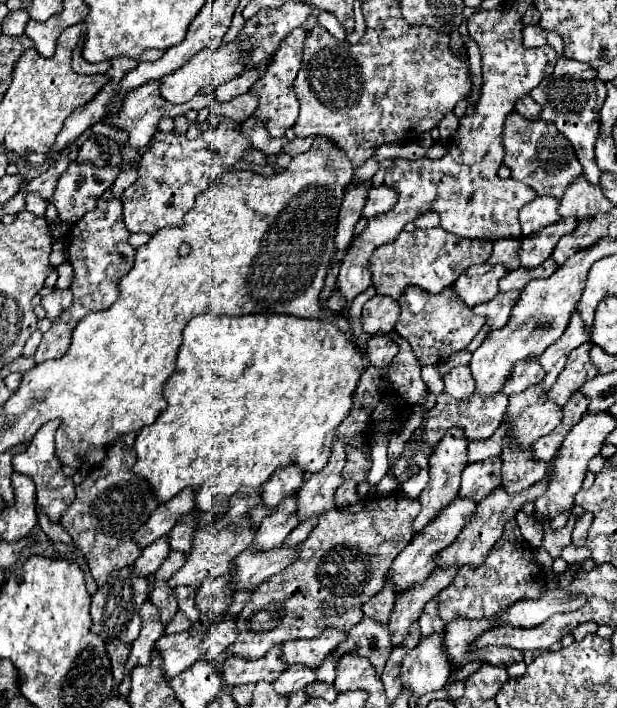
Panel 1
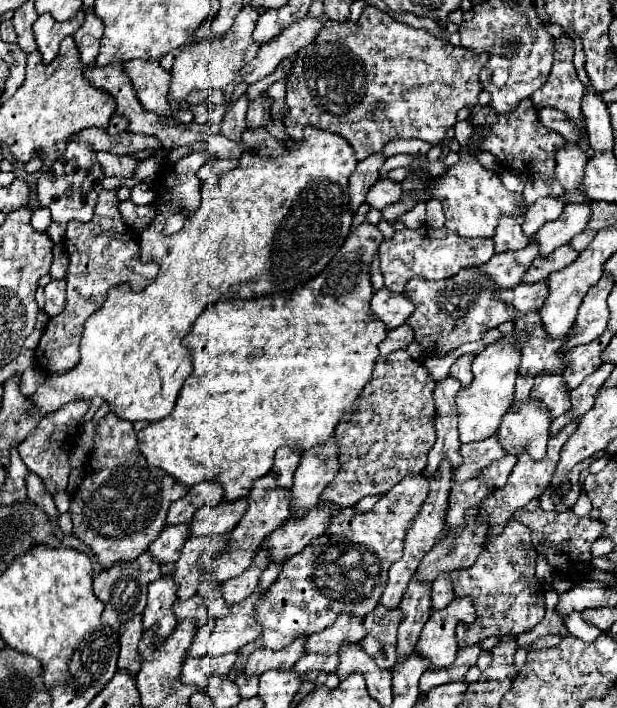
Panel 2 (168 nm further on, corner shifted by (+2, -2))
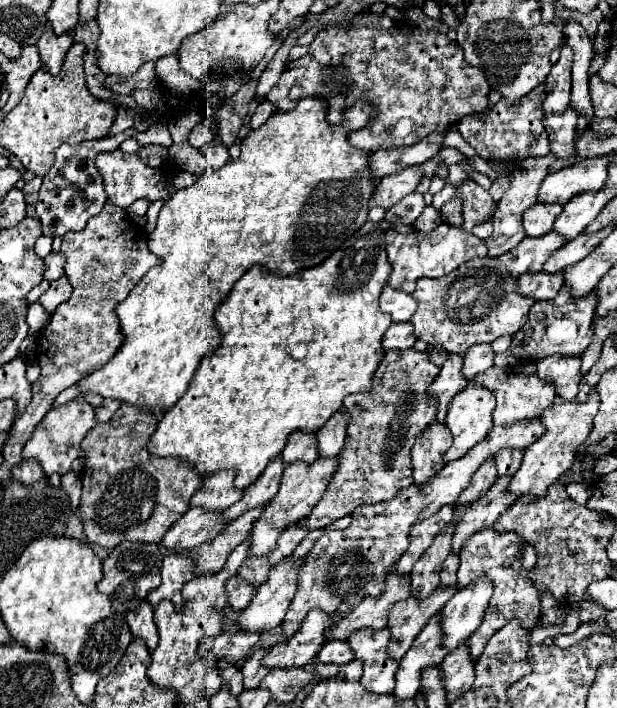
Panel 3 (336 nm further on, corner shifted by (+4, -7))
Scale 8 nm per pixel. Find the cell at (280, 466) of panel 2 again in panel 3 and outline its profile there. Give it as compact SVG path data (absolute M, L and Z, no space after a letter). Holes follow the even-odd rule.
M296 431L290 439L288 439L288 443L286 443L286 447L284 447L284 451L282 451L282 461L284 463L294 463L294 461L306 461L308 465L310 463L314 463L316 461L316 435L308 435L308 433L300 433L300 431Z

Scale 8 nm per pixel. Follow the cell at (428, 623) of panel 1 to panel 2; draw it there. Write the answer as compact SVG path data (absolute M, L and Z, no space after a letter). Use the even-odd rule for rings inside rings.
M438 574L438 578L432 582L432 610L440 610L442 606L450 604L450 600L454 600L450 574Z

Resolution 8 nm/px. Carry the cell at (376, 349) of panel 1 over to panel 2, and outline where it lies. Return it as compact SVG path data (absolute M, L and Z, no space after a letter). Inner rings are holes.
M402 324L394 330L388 330L386 338L380 342L380 354L386 356L394 350L406 350L412 340L414 340L414 330L408 324Z

